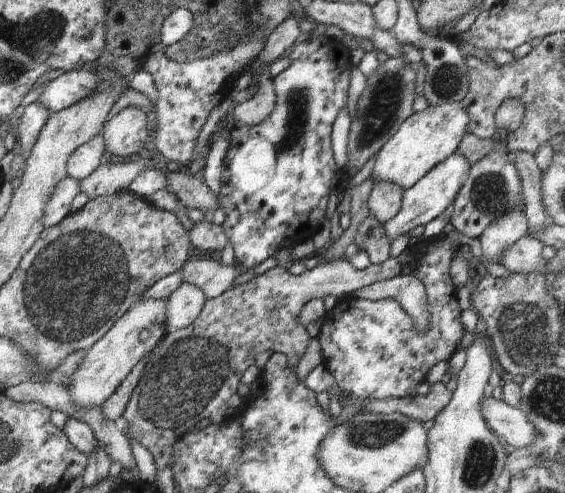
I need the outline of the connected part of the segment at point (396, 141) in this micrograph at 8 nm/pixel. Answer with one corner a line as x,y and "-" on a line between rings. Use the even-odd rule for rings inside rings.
461,102
446,103
439,107
430,105
425,110
410,115
398,132
377,152
371,172
373,182
391,182
401,186
404,191
414,186
434,165
454,154
459,140
468,133
468,124
469,116

